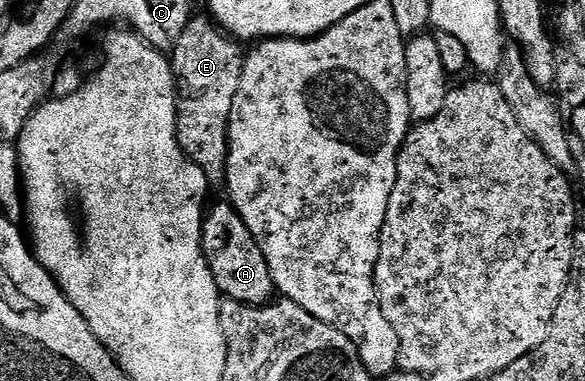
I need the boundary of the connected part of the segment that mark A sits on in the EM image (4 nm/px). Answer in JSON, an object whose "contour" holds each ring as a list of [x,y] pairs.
{"contour":[[[224,201],[209,210],[203,223],[202,243],[219,294],[232,301],[242,301],[245,305],[265,305],[275,296],[272,271],[262,253],[261,242],[231,202]]]}

